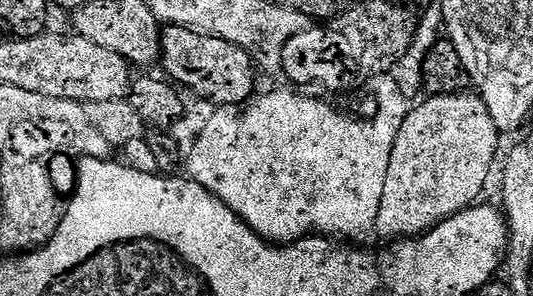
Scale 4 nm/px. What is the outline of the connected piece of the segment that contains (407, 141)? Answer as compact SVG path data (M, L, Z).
M476 92L427 96L425 100L409 110L391 150L386 186L374 228L375 234L388 237L390 241L423 235L442 220L473 206L486 185L498 151L498 141L502 139L485 102Z

